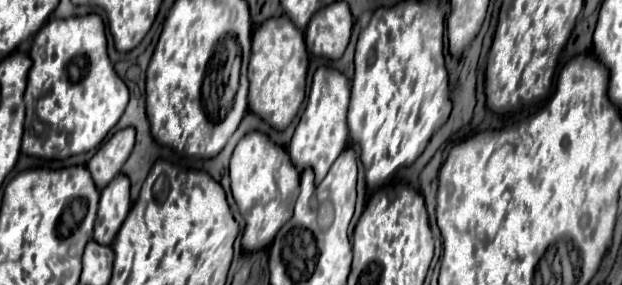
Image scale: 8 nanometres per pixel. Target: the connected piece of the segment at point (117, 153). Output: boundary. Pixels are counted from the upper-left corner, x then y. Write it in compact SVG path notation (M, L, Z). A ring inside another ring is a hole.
M134 128L118 130L90 158L88 170L90 170L98 190L102 190L120 172L122 164L126 162L126 158L130 156L130 152L134 148L134 138L136 138L136 130Z

